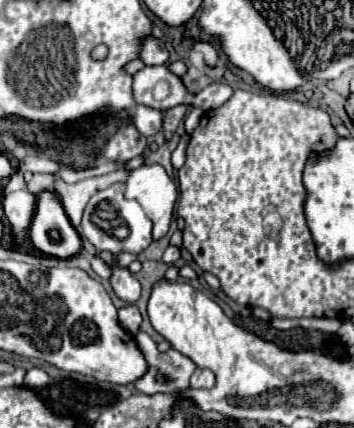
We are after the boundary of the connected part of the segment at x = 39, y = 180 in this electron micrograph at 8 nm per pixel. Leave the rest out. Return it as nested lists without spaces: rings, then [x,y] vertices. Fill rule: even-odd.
[[[33,174],[33,178],[27,182],[27,190],[31,194],[39,194],[43,190],[51,190],[53,174]]]

